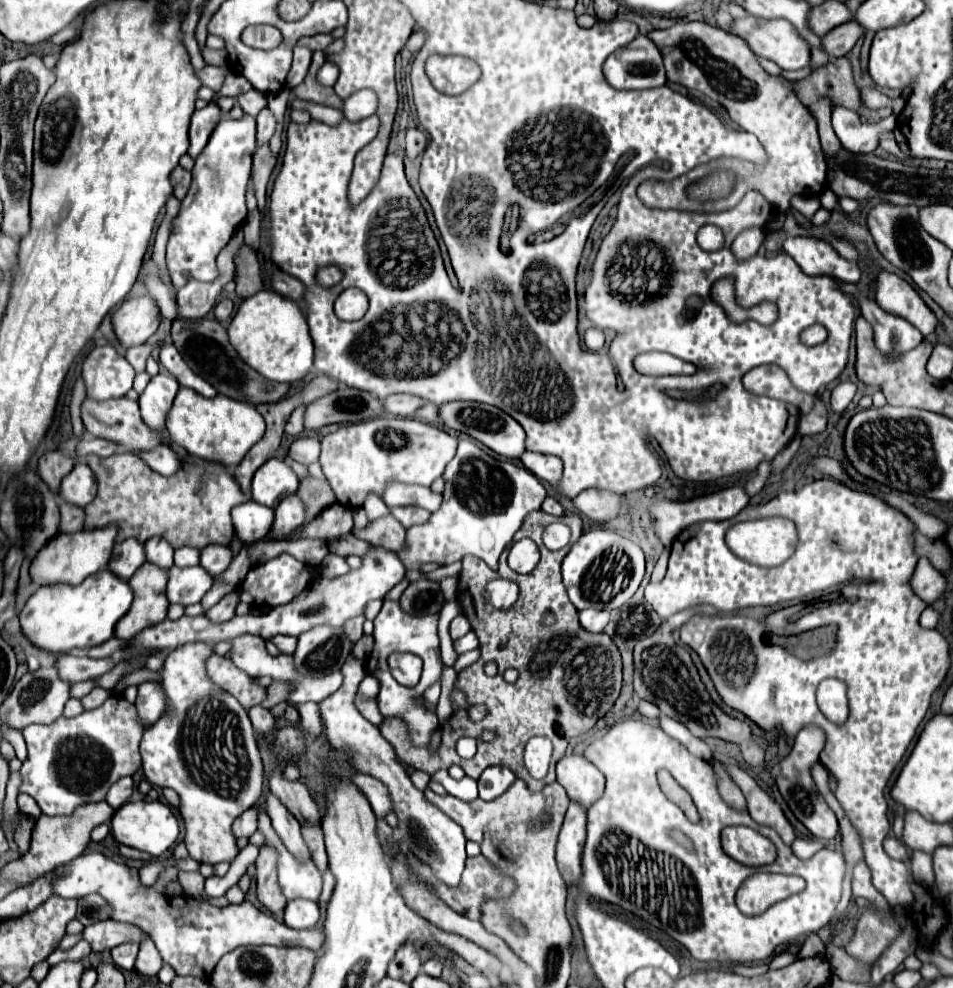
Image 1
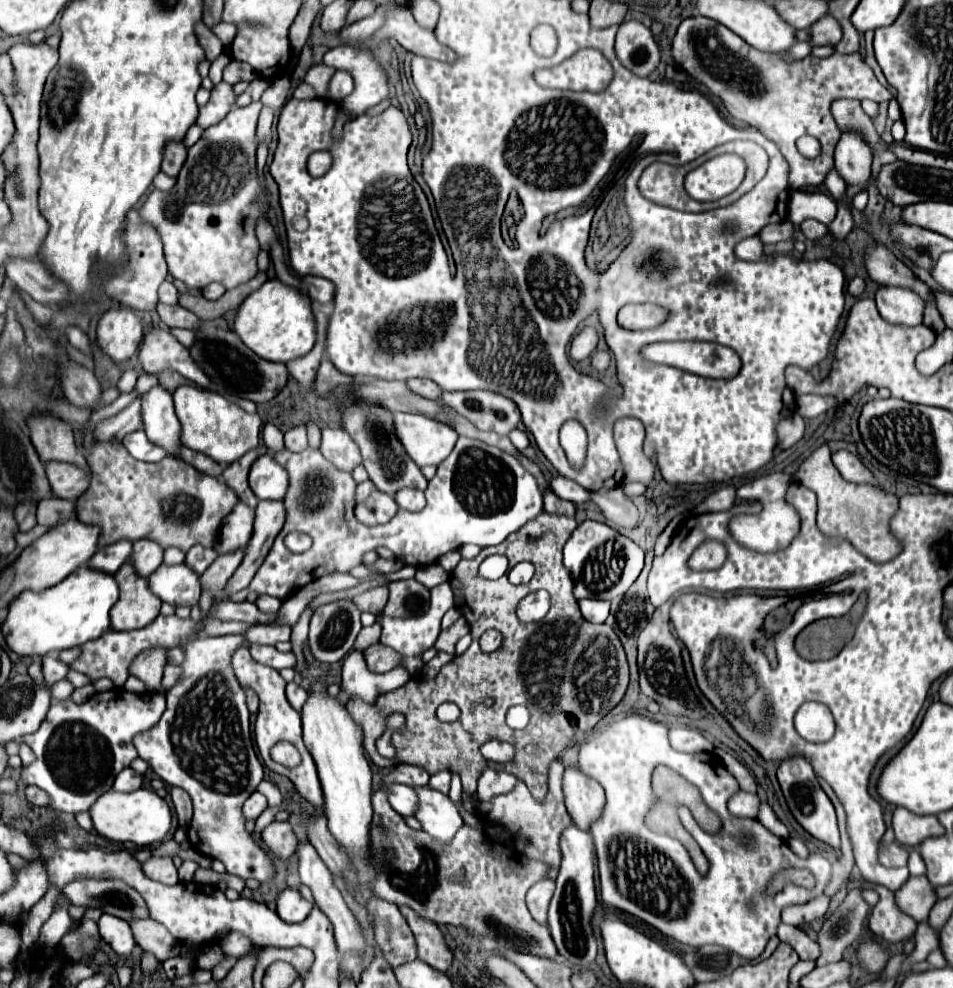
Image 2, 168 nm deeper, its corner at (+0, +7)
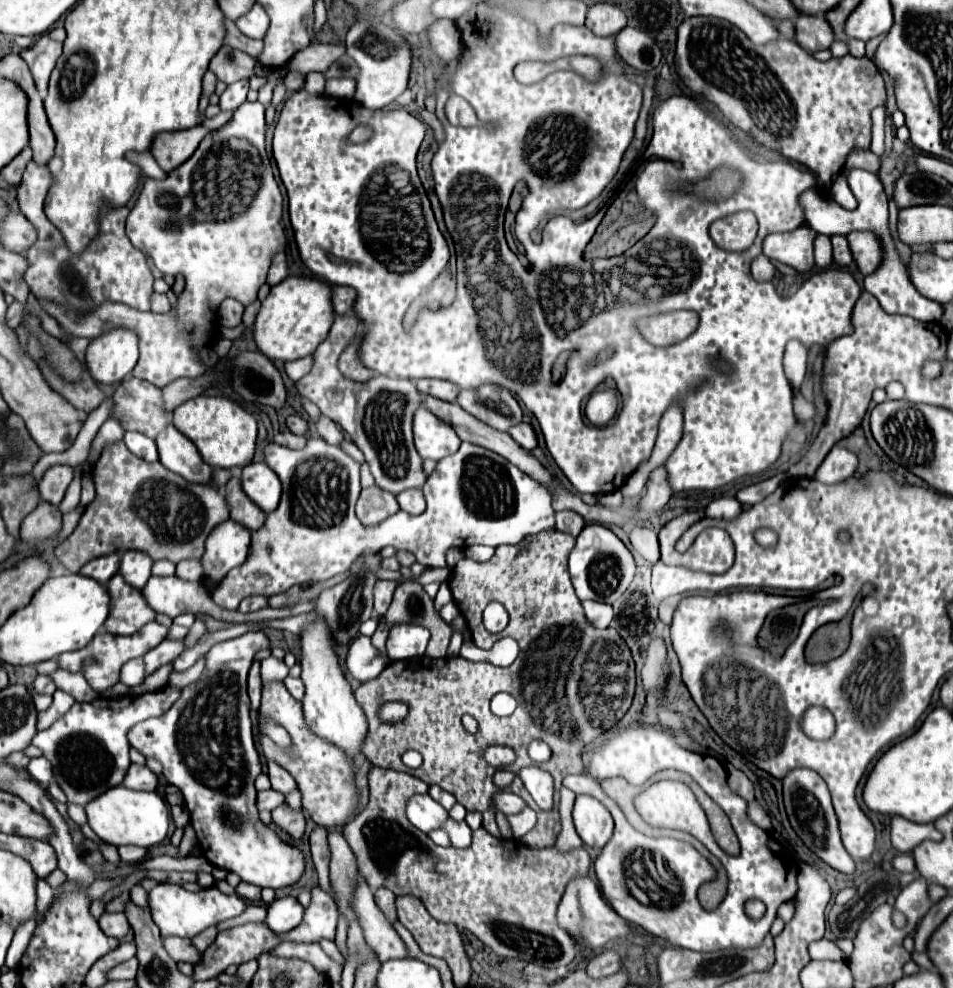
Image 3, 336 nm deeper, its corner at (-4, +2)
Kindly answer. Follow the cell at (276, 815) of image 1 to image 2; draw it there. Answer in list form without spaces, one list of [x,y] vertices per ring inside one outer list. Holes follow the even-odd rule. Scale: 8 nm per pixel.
[[[305,840],[303,842],[297,842],[297,852],[295,854],[299,858],[299,876],[301,876],[301,882],[311,888],[313,898],[315,898],[315,904],[329,916],[329,920],[335,926],[335,940],[337,940],[339,952],[361,950],[363,948],[363,934],[359,930],[359,924],[357,924],[355,916],[353,916],[353,912],[347,908],[347,904],[343,900],[343,894],[335,888],[333,878],[331,878],[331,872],[325,866],[325,862],[319,858],[319,854],[315,852],[315,848],[309,842],[305,842]]]

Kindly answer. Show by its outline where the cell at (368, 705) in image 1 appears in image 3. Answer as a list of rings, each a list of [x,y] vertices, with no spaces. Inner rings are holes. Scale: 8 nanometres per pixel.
[[[359,635],[347,653],[347,671],[351,677],[355,679],[375,679],[383,667],[385,667],[387,659],[373,647],[371,639],[365,635]]]

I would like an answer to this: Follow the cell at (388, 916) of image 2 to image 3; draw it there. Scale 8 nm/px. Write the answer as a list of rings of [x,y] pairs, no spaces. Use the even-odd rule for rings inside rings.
[[[377,889],[375,891],[375,903],[379,905],[379,909],[385,913],[385,917],[393,923],[397,919],[397,913],[395,913],[395,895],[391,895],[389,889]]]

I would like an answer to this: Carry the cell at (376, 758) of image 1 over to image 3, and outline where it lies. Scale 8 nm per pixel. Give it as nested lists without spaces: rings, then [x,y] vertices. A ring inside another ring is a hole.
[[[447,819],[445,823],[445,831],[451,835],[451,843],[453,847],[469,847],[471,845],[471,829],[467,827],[465,821],[455,823],[453,819]]]

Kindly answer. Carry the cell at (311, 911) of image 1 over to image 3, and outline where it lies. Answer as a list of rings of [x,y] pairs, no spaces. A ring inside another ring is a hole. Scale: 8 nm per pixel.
[[[283,897],[283,899],[275,899],[271,905],[267,905],[267,927],[271,927],[271,931],[275,933],[285,933],[291,931],[295,925],[299,925],[299,921],[303,919],[303,907],[299,905],[299,901],[295,897]]]

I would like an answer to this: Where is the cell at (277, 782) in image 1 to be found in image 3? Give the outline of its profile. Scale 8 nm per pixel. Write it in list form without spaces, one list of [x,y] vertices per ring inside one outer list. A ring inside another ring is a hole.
[[[357,879],[357,889],[353,895],[353,909],[363,927],[367,943],[375,949],[379,961],[407,959],[409,951],[397,931],[391,927],[387,917],[373,901],[373,891],[363,879]]]

